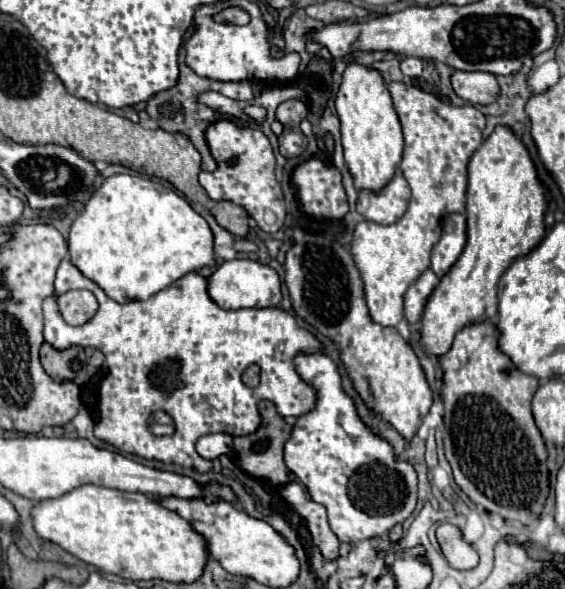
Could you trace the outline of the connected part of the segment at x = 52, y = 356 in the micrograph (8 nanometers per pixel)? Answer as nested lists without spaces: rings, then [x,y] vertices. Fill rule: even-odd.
[[[44,343],[40,349],[40,361],[44,371],[54,381],[72,381],[76,379],[76,373],[84,369],[82,351],[82,347],[68,347],[64,351],[58,351],[50,343]]]

